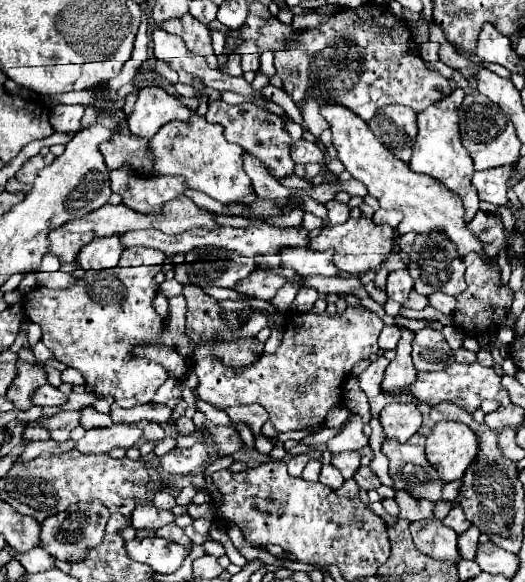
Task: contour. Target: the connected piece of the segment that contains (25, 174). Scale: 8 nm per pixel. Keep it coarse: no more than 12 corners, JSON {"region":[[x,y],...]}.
{"region":[[36,155],[22,165],[16,179],[33,184],[46,163],[52,163],[54,155]]}

